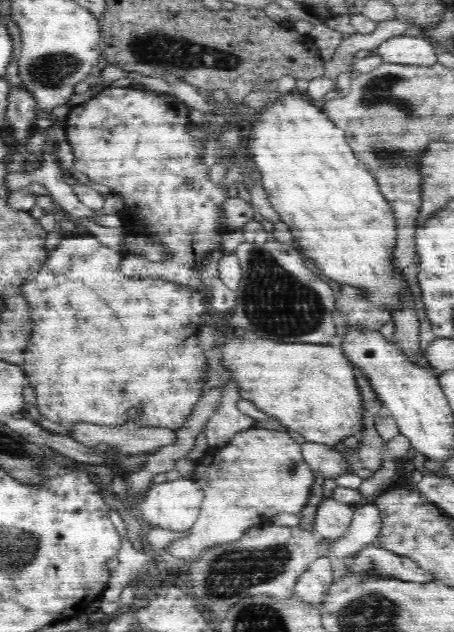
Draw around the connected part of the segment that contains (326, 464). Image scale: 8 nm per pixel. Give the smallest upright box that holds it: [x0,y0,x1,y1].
[301,442,352,479]

